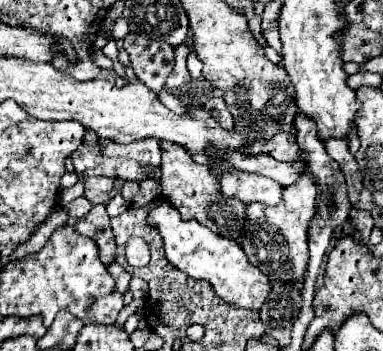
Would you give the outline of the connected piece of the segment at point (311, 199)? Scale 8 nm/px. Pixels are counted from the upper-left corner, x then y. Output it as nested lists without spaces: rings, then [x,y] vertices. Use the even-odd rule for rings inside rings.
[[[303,172],[299,174],[299,180],[295,184],[283,188],[281,204],[267,206],[255,202],[245,206],[247,232],[243,232],[241,248],[245,248],[251,264],[255,264],[263,274],[269,276],[271,284],[303,280],[303,272],[309,260],[307,226],[311,222],[311,216],[315,216],[315,196],[317,196],[317,186],[311,174]],[[253,242],[261,242],[261,244],[253,244]]]

